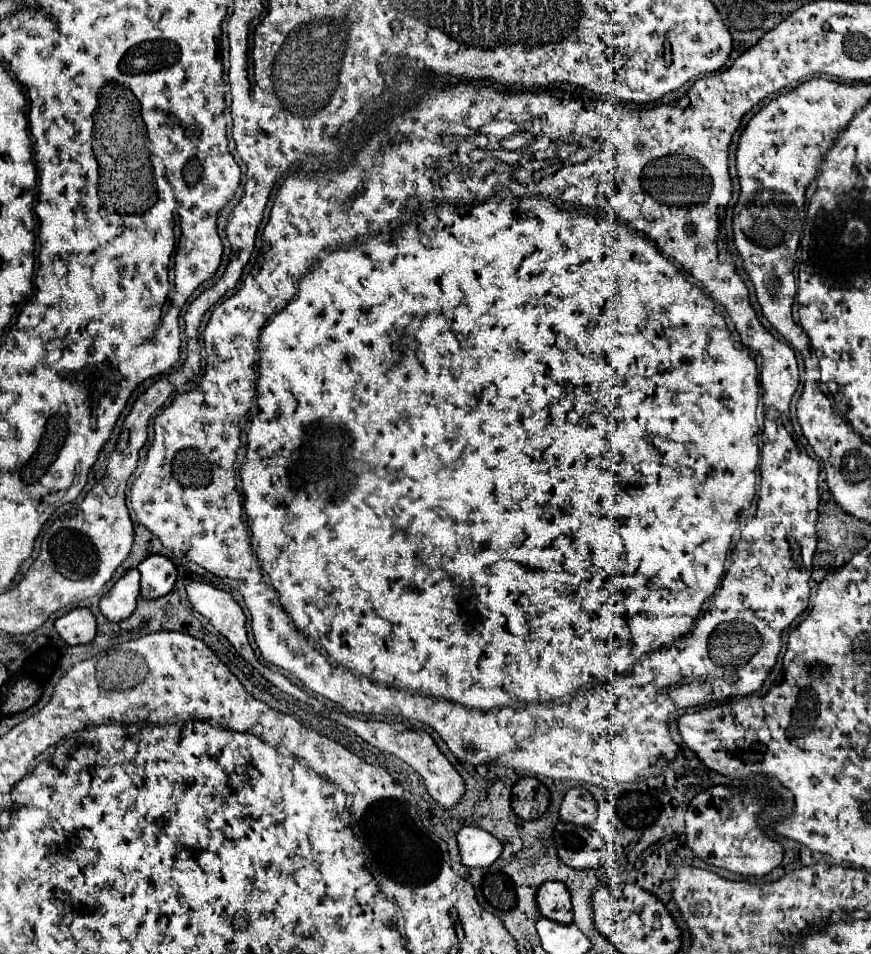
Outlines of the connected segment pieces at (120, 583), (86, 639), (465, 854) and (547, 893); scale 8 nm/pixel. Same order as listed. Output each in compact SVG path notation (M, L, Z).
M129 570L101 598L99 608L101 608L103 616L113 620L113 622L129 618L135 612L135 604L137 604L137 598L139 598L139 588L141 588L139 570Z
M75 608L57 618L55 628L67 644L89 644L97 634L97 620L89 608Z
M465 826L457 832L457 844L463 866L471 868L491 866L501 854L501 842L489 832L473 826Z
M561 882L541 884L537 890L537 906L545 918L555 920L559 924L569 924L573 920L569 892Z

